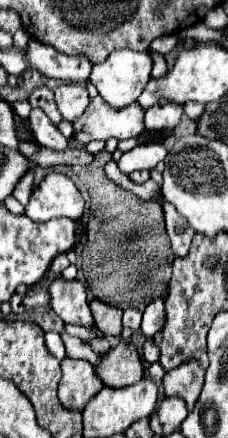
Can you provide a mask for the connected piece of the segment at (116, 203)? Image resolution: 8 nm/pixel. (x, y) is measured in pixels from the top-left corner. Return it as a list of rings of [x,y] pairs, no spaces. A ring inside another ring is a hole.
[[[101,150],[89,166],[73,168],[91,194],[91,218],[83,248],[91,248],[91,252],[111,252],[111,270],[115,274],[107,274],[107,304],[121,310],[145,310],[151,300],[167,294],[175,254],[171,252],[171,242],[167,240],[161,206],[125,192],[105,176],[105,164],[111,158],[111,152]]]

